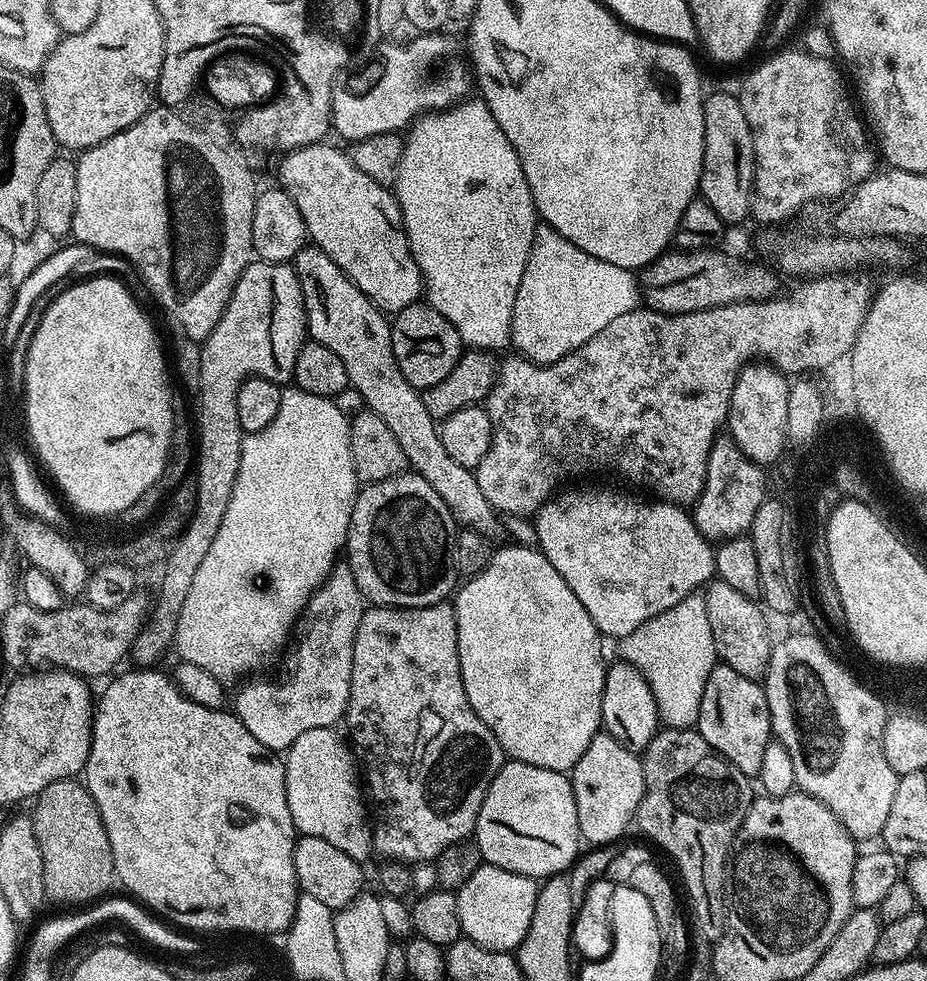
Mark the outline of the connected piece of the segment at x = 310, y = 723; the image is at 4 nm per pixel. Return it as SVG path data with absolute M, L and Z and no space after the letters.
M337 563L332 569L331 574L326 578L326 582L313 594L310 602L304 607L304 615L298 621L298 632L301 632L300 641L296 644L296 649L292 653L289 651L288 656L288 677L284 681L280 680L252 680L256 678L248 678L243 681L244 684L236 692L236 708L234 714L246 726L246 730L250 730L250 734L254 734L254 738L258 738L258 742L262 742L262 746L272 749L273 752L280 754L289 749L291 745L302 734L306 734L306 730L314 730L315 728L331 728L339 725L344 718L344 712L348 708L348 699L350 698L350 670L354 666L354 638L358 634L358 622L362 622L366 611L366 601L364 595L358 590L358 586L354 582L354 574L348 568L347 563Z

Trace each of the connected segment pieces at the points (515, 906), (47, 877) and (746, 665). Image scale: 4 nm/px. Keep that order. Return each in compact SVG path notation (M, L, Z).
M487 862L481 864L474 874L470 874L470 882L456 892L461 933L483 948L512 952L520 947L522 938L526 938L526 930L530 930L537 891L537 881L531 876L502 870Z
M75 779L52 782L35 797L32 806L30 815L42 854L45 897L51 903L76 903L76 906L103 897L116 880L113 855L97 804L88 788Z
M721 579L707 585L703 598L719 663L730 666L730 670L738 670L738 674L746 678L759 681L767 673L774 643L774 636L768 633L769 617L765 609L753 597L742 594L742 590L734 590L734 586L726 586Z

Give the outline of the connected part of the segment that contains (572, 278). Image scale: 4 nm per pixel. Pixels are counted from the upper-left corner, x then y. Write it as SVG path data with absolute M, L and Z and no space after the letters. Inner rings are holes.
M541 223L536 230L530 258L526 258L526 270L522 270L522 282L518 282L518 294L514 294L510 344L533 364L557 364L566 358L566 354L590 342L594 334L606 330L614 318L637 311L641 304L642 284L633 269L614 266L611 262L602 262L602 258L594 258L594 254L586 254L586 250L578 250L574 242L562 238L562 234L555 232L549 224Z

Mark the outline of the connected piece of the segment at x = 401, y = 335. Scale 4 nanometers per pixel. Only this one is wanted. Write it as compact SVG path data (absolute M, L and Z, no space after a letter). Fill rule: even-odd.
M417 302L395 313L390 320L392 326L392 349L394 358L410 386L423 390L442 382L460 360L462 345L458 330L438 314L427 302Z

